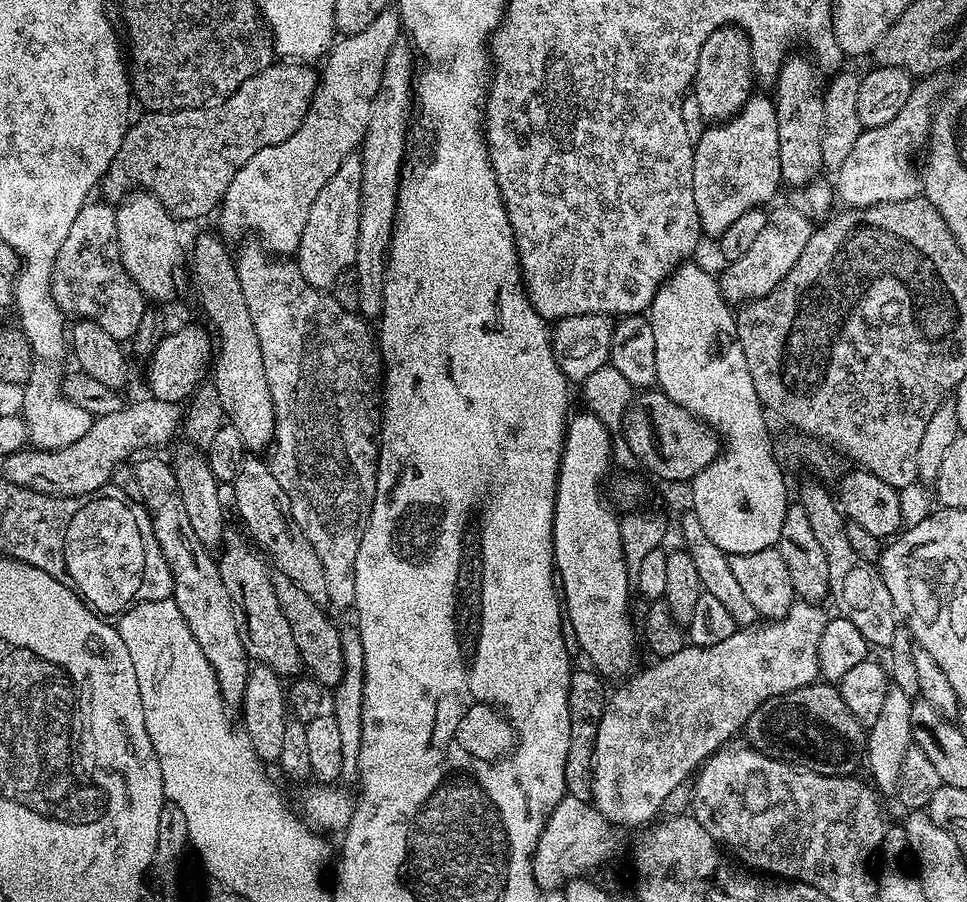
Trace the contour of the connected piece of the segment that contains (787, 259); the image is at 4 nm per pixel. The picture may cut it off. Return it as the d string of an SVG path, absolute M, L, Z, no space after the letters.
M795 206L775 208L768 212L768 221L758 233L758 242L754 242L754 246L750 246L750 250L746 250L742 258L731 261L724 276L719 277L720 290L729 305L743 306L750 300L760 300L770 294L770 290L774 290L778 282L782 282L782 278L786 278L786 274L794 270L794 262L802 258L802 250L806 250L810 242L814 224L809 220L808 213L801 212Z

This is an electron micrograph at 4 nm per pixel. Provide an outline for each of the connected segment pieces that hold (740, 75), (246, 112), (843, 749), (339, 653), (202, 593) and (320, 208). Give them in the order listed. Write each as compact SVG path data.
M731 26L716 28L702 46L694 81L694 95L701 103L704 119L708 122L723 122L737 116L754 94L752 80L752 47L744 29Z
M273 62L268 68L263 68L258 74L254 74L254 78L250 78L246 82L242 82L242 86L238 86L238 90L231 92L229 96L223 97L211 104L204 104L200 108L187 108L186 110L174 110L173 112L148 112L140 121L133 123L128 129L128 133L124 136L122 146L118 150L118 154L114 158L114 162L108 167L102 181L102 192L104 192L109 201L119 202L129 195L133 190L143 190L152 195L155 200L162 202L162 206L172 215L173 220L183 222L183 220L200 220L203 216L208 216L217 211L220 202L223 200L226 190L230 186L230 182L234 178L234 174L238 174L238 170L242 170L242 166L246 166L246 162L250 162L250 158L254 158L254 154L258 154L258 150L262 150L266 146L274 146L278 142L286 142L286 138L290 138L290 134L294 134L302 126L302 122L308 114L309 108L312 107L312 98L318 91L318 76L311 72L311 67L305 66L300 62Z
M832 682L807 684L762 702L744 724L742 736L755 752L823 776L852 776L866 756L865 725L850 714L839 687Z
M273 571L272 581L274 594L278 594L278 603L282 605L282 614L286 614L286 622L290 622L290 634L294 634L294 642L298 645L301 665L321 686L337 685L343 676L346 645L340 641L340 632L336 629L335 622L324 613L325 609L321 605L314 602L314 598L310 598L310 594L306 594L299 586L294 586L286 574Z
M152 454L135 461L134 473L141 490L139 503L152 519L150 531L170 566L171 599L175 600L178 610L182 610L182 618L186 618L186 626L190 626L194 642L198 642L202 654L206 654L207 661L215 670L219 692L225 703L238 704L244 697L246 678L251 668L244 639L240 636L238 610L232 605L230 594L226 594L226 582L222 582L217 557L209 548L202 546L202 542L198 542L198 534L194 534L190 527L190 517L186 514L182 494L178 494L178 478L174 478L171 463L156 456L159 455Z
M353 154L342 162L342 166L338 166L338 174L334 174L334 178L318 190L318 198L314 198L314 206L310 206L310 218L306 218L306 230L302 230L302 242L294 254L294 262L310 286L331 289L338 274L355 265L361 214L362 160L359 155Z

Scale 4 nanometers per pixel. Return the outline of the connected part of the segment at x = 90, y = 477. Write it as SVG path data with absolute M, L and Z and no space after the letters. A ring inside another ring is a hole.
M145 398L129 408L128 405L122 406L116 412L95 417L90 430L66 448L21 450L3 457L5 481L20 488L33 488L35 492L44 492L47 496L85 496L105 487L127 456L136 458L160 450L156 448L170 443L172 435L179 433L181 428L180 404Z

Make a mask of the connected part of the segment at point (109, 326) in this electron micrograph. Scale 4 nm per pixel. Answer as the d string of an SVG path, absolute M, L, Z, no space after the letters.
M89 202L78 210L78 218L58 250L52 271L52 297L60 311L68 318L92 320L105 328L106 333L119 342L133 339L138 322L146 307L146 297L126 274L118 250L118 222L116 209L109 203Z

